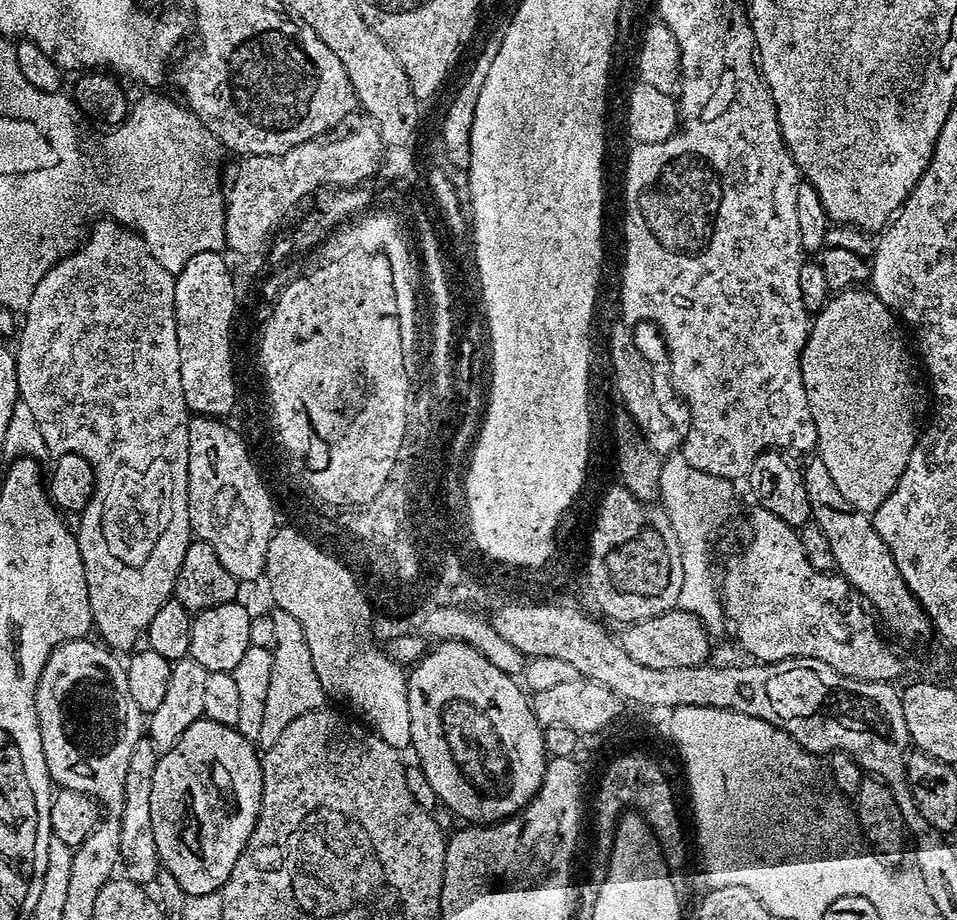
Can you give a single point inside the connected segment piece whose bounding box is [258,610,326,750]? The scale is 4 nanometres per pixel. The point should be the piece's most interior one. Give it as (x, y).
(294, 689)

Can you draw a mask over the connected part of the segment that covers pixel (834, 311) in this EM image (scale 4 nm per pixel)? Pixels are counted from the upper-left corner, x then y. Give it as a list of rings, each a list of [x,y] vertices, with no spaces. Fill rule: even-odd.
[[[853,286],[847,290],[840,290],[829,299],[821,312],[815,313],[810,324],[808,341],[800,355],[800,369],[802,370],[802,382],[806,386],[806,398],[810,402],[810,414],[814,418],[816,427],[816,448],[818,459],[826,462],[826,470],[830,470],[830,478],[838,485],[838,491],[842,493],[844,504],[849,508],[855,508],[858,512],[869,514],[876,512],[882,502],[898,486],[898,478],[902,478],[902,470],[906,470],[906,462],[910,462],[910,450],[914,450],[918,435],[918,424],[916,428],[916,376],[912,373],[912,356],[908,353],[908,344],[900,333],[901,325],[897,317],[887,306],[880,301],[875,292],[865,290],[863,287]]]

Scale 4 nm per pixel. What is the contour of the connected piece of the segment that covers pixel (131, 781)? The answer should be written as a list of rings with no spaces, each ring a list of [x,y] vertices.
[[[140,739],[130,754],[130,766],[126,770],[126,790],[120,819],[120,858],[123,875],[134,883],[147,886],[162,867],[158,846],[154,846],[154,832],[150,826],[150,786],[154,778],[154,766],[158,753],[147,739]]]

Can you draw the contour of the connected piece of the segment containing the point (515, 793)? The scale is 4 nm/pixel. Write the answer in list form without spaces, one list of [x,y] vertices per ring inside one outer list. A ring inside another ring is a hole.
[[[445,640],[438,643],[436,649],[425,651],[424,655],[411,665],[407,673],[408,678],[408,701],[410,702],[410,738],[411,751],[416,751],[415,759],[418,761],[421,770],[426,774],[426,779],[430,781],[430,786],[434,786],[434,794],[437,801],[445,804],[456,816],[461,816],[464,822],[472,826],[483,826],[485,824],[495,824],[502,820],[515,817],[523,813],[524,807],[536,797],[536,791],[540,788],[540,783],[544,777],[544,766],[546,763],[546,753],[544,751],[544,729],[536,721],[536,716],[532,713],[532,706],[529,697],[524,697],[525,689],[515,684],[517,682],[511,675],[508,675],[498,666],[483,656],[479,649],[464,643],[461,640]]]

